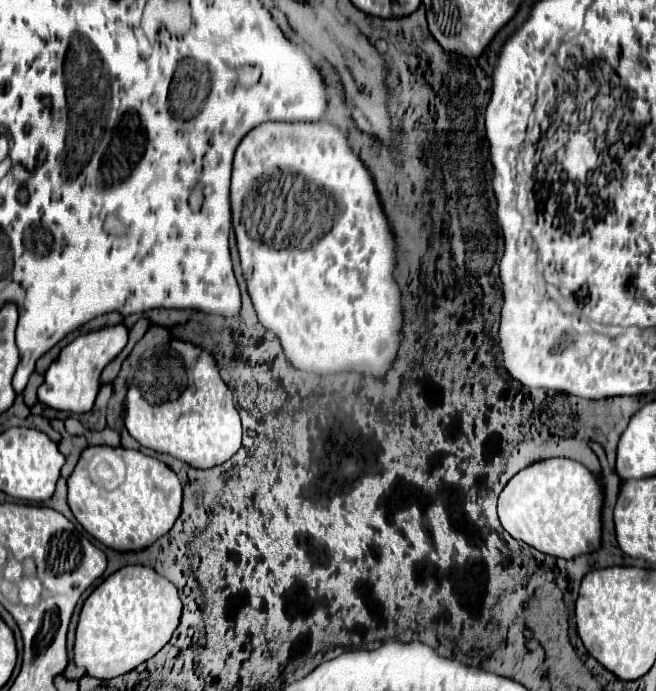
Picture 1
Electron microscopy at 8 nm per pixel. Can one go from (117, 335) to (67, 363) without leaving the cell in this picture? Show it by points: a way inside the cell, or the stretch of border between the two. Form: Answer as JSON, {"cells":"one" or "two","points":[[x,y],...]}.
{"cells":"one","points":[[77,346]]}

